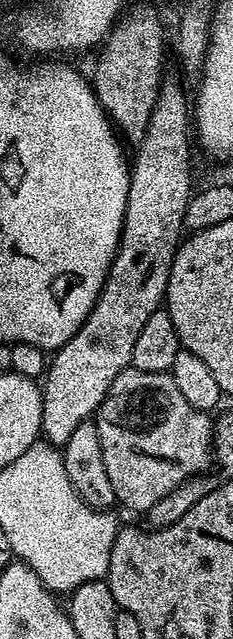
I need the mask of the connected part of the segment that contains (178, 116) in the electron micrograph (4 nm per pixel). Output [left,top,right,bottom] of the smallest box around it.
[41,73,192,446]

